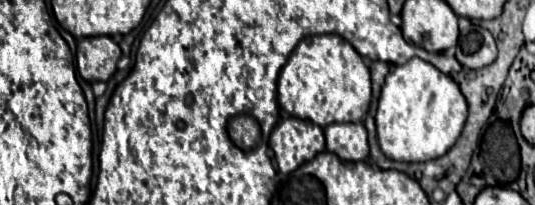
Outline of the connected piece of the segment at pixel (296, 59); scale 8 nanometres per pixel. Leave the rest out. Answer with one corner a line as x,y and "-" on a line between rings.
321,34
321,36
307,36
299,42
299,46
291,52
287,64
283,66
277,82
277,94
279,104
285,112
291,116
297,116
301,120
309,120
321,128
333,124
333,122
361,122
363,116
369,110
371,104
371,74
365,66
363,58
357,54
357,50
341,36
337,34

